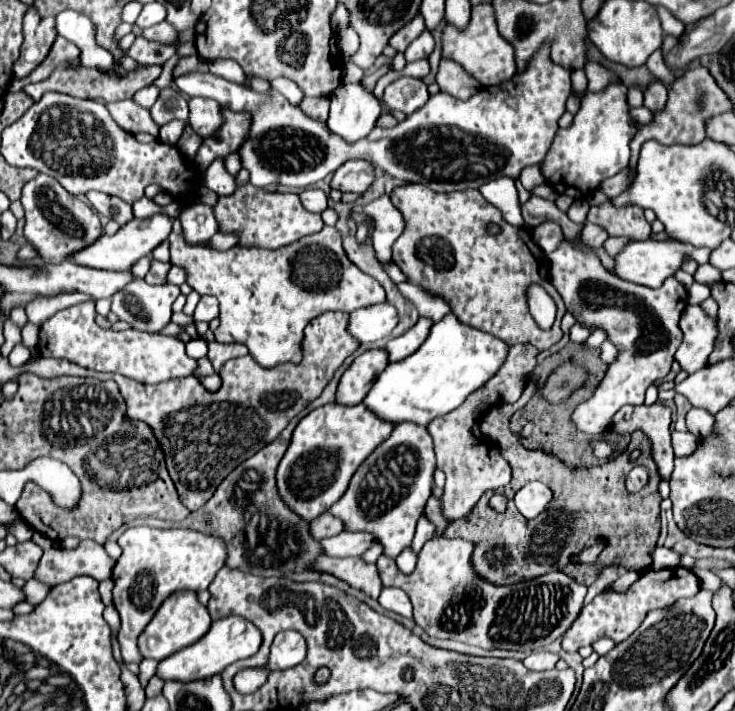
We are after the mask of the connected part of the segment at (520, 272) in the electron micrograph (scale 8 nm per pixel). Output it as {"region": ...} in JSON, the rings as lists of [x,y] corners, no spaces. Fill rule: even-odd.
{"region":[[[404,184],[392,190],[390,194],[392,204],[402,212],[406,220],[406,228],[402,236],[392,246],[392,260],[400,266],[404,276],[410,284],[418,284],[424,290],[428,290],[434,296],[440,296],[450,306],[452,314],[468,326],[474,326],[482,332],[488,332],[506,344],[532,344],[538,350],[548,350],[552,344],[556,344],[562,338],[560,320],[566,312],[564,302],[558,294],[558,290],[550,284],[548,278],[548,260],[546,254],[534,244],[532,234],[526,228],[510,226],[506,220],[502,220],[502,214],[492,206],[486,204],[480,190],[466,190],[466,192],[450,192],[450,194],[438,194],[424,184]],[[490,222],[496,222],[502,232],[498,236],[488,236],[486,226]],[[538,282],[546,288],[546,292],[554,298],[558,306],[556,322],[550,330],[542,330],[534,318],[528,312],[524,290],[528,284]]]}

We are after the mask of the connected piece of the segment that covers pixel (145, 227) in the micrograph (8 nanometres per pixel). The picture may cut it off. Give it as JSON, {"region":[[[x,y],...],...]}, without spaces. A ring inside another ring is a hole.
{"region":[[[156,214],[156,216],[146,218],[146,220],[134,218],[128,224],[124,224],[114,236],[102,234],[96,242],[74,252],[70,256],[70,260],[78,266],[88,266],[88,268],[98,268],[98,270],[114,270],[114,272],[128,272],[132,268],[132,264],[136,264],[144,256],[150,256],[150,252],[160,242],[164,242],[168,238],[170,228],[172,228],[172,218],[168,218],[164,214]]]}

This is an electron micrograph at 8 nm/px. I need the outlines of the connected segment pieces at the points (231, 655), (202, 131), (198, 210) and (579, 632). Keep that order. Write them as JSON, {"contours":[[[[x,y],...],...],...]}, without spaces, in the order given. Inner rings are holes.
{"contours":[[[[228,616],[222,620],[212,622],[212,628],[198,644],[192,644],[190,648],[184,648],[182,652],[176,652],[174,656],[168,656],[166,660],[158,662],[156,676],[162,680],[172,680],[172,682],[194,682],[194,680],[206,680],[214,674],[220,674],[226,666],[230,666],[236,660],[250,658],[258,652],[262,642],[262,636],[258,628],[242,618],[242,616]]],[[[190,98],[188,108],[190,108],[190,126],[194,128],[196,134],[200,134],[204,138],[214,136],[220,130],[220,126],[224,124],[222,106],[216,100]]],[[[192,204],[178,216],[182,224],[182,234],[188,244],[206,242],[210,236],[218,232],[218,224],[210,212],[210,206],[206,204]]],[[[648,570],[626,592],[604,590],[590,604],[586,604],[582,608],[582,612],[578,614],[578,618],[574,620],[574,624],[562,636],[562,648],[566,652],[578,652],[578,648],[588,646],[602,636],[608,636],[618,644],[618,642],[626,640],[642,624],[644,616],[650,610],[668,608],[674,602],[678,602],[680,598],[690,598],[694,594],[698,594],[698,592],[690,592],[690,584],[674,584],[672,574],[666,574],[666,570],[660,570],[660,572]]]]}

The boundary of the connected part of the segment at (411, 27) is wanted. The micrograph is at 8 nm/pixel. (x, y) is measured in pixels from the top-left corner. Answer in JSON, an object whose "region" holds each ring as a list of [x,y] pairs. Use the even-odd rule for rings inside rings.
{"region":[[[416,14],[414,20],[410,20],[410,24],[406,22],[406,24],[390,38],[390,46],[396,48],[398,52],[404,52],[406,46],[408,46],[424,28],[426,28],[426,26],[424,26],[424,18],[422,18],[420,14]]]}

